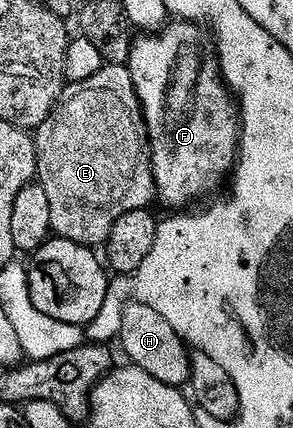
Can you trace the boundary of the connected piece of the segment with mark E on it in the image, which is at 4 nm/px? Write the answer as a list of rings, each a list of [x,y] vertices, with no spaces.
[[[105,64],[103,68],[90,80],[82,80],[65,85],[64,93],[60,95],[52,114],[43,124],[34,131],[34,141],[36,144],[36,172],[38,175],[38,185],[46,192],[46,197],[50,199],[50,224],[52,234],[57,238],[65,238],[74,244],[82,244],[89,248],[100,248],[105,245],[118,220],[126,212],[138,212],[147,210],[156,198],[156,181],[152,175],[152,152],[146,148],[146,127],[144,124],[144,109],[140,107],[138,92],[134,88],[134,80],[130,76],[127,65],[109,66]]]

